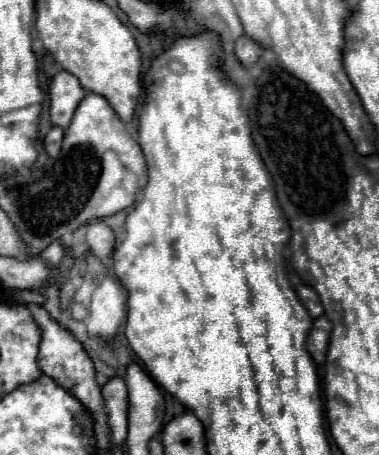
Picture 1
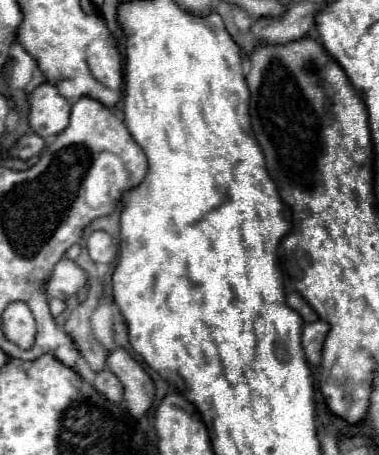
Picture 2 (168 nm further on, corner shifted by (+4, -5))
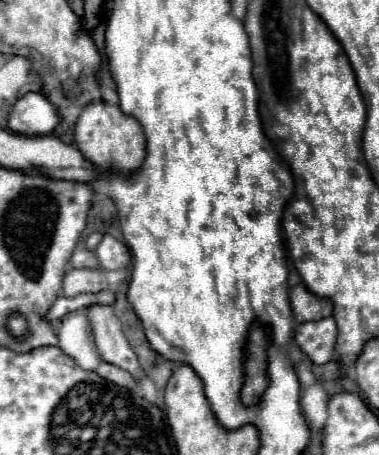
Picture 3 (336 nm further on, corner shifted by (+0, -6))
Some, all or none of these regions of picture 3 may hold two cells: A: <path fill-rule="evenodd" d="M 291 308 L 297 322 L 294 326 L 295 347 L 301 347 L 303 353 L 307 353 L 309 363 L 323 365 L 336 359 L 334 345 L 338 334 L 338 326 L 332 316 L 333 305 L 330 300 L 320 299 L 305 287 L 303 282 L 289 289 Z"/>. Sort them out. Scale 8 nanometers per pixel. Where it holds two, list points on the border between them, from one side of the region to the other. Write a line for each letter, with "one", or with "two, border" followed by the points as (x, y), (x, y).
A: two, border (331, 316), (314, 320), (297, 323)

